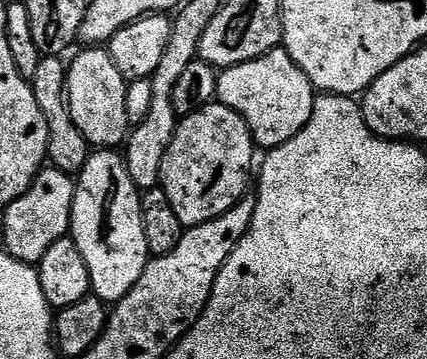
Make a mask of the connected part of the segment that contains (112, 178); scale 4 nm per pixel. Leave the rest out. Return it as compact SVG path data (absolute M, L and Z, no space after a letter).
M94 149L85 162L85 167L76 175L77 191L73 201L73 224L71 237L87 260L87 272L91 276L91 294L106 304L116 304L135 288L139 276L143 276L145 265L151 257L147 248L147 236L143 232L143 212L141 211L142 191L137 189L127 172L124 157L116 149Z

